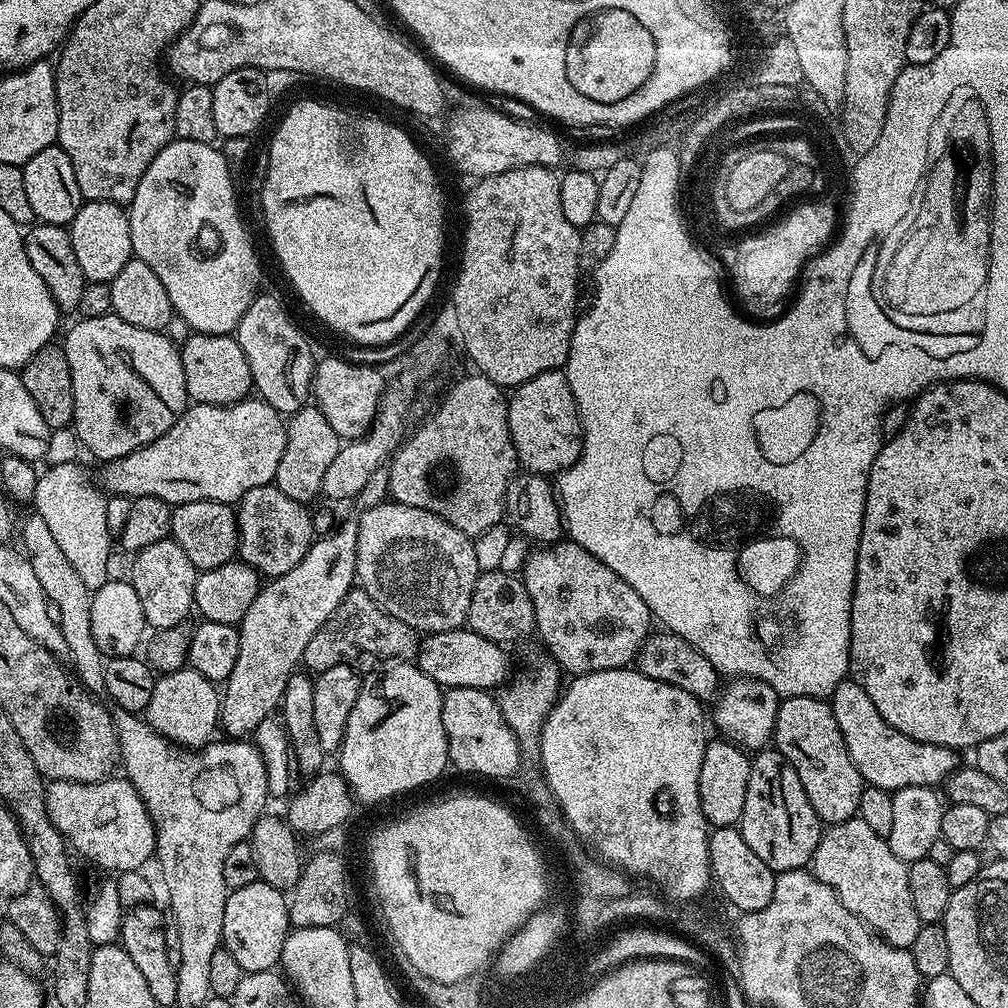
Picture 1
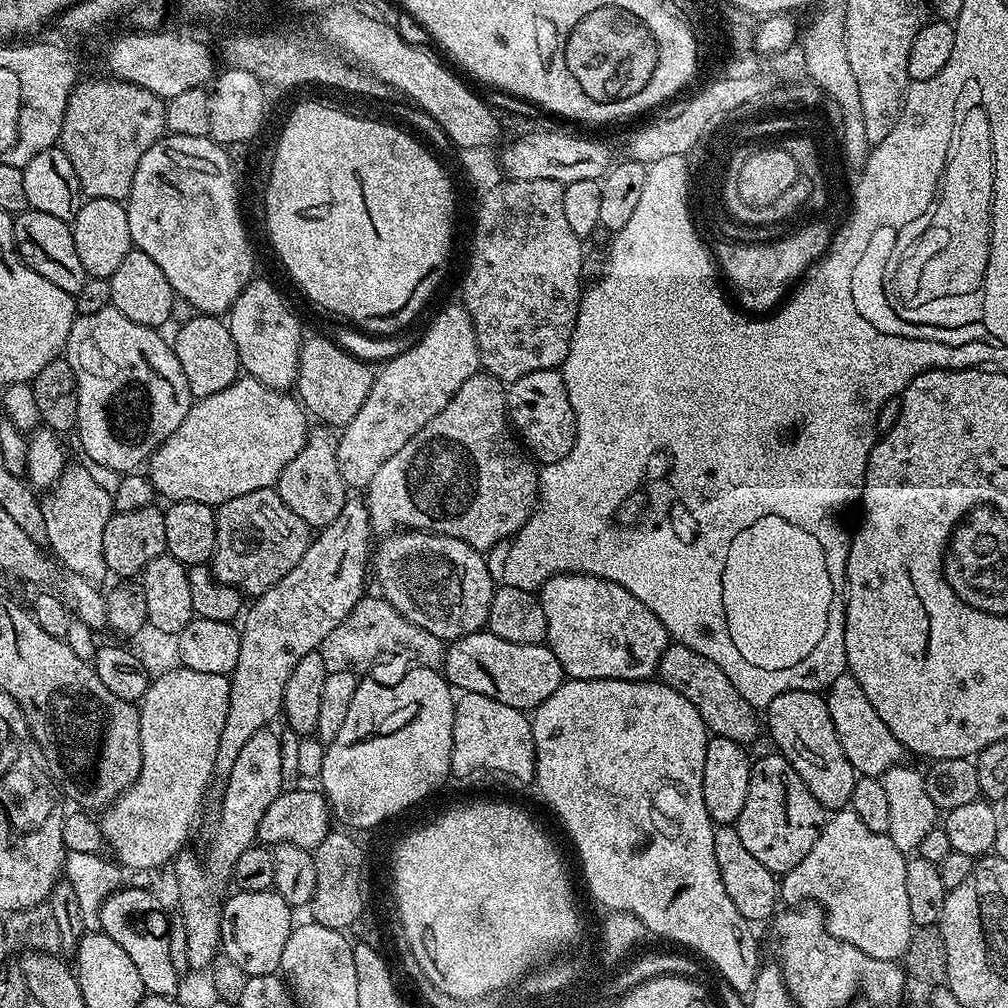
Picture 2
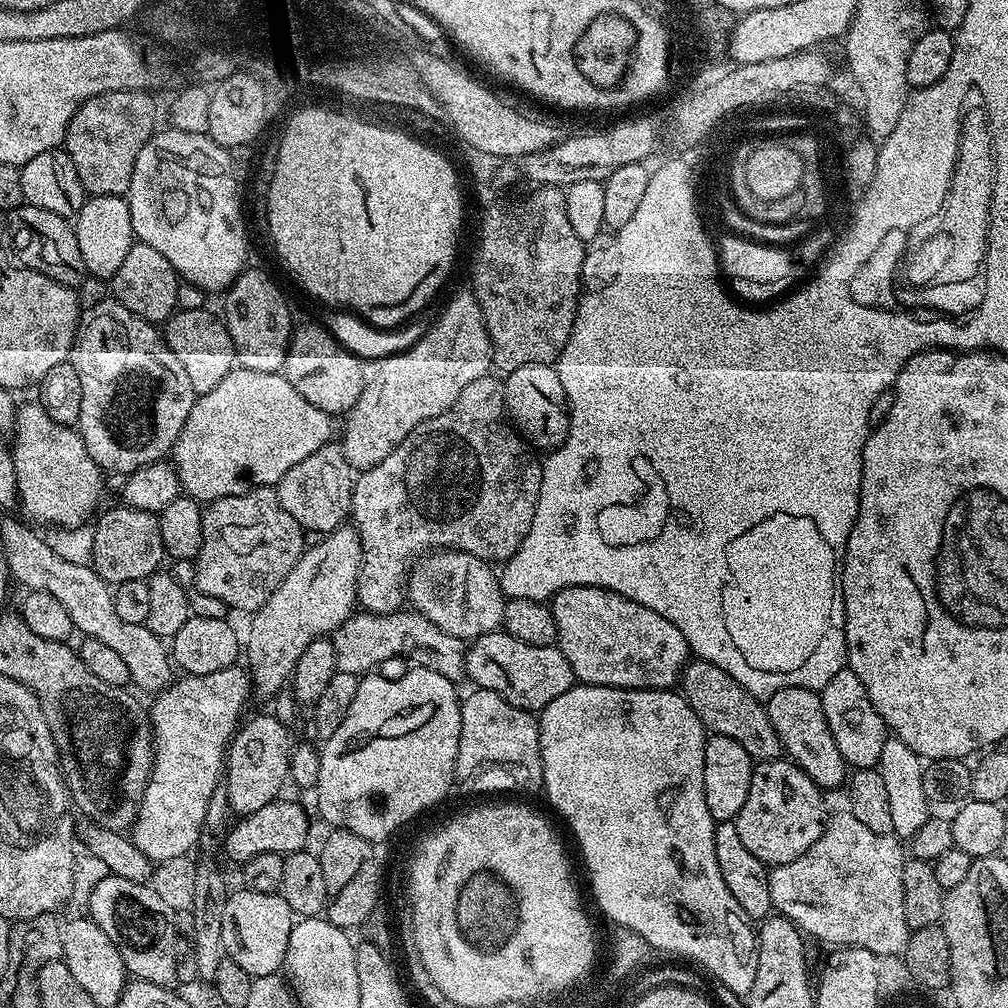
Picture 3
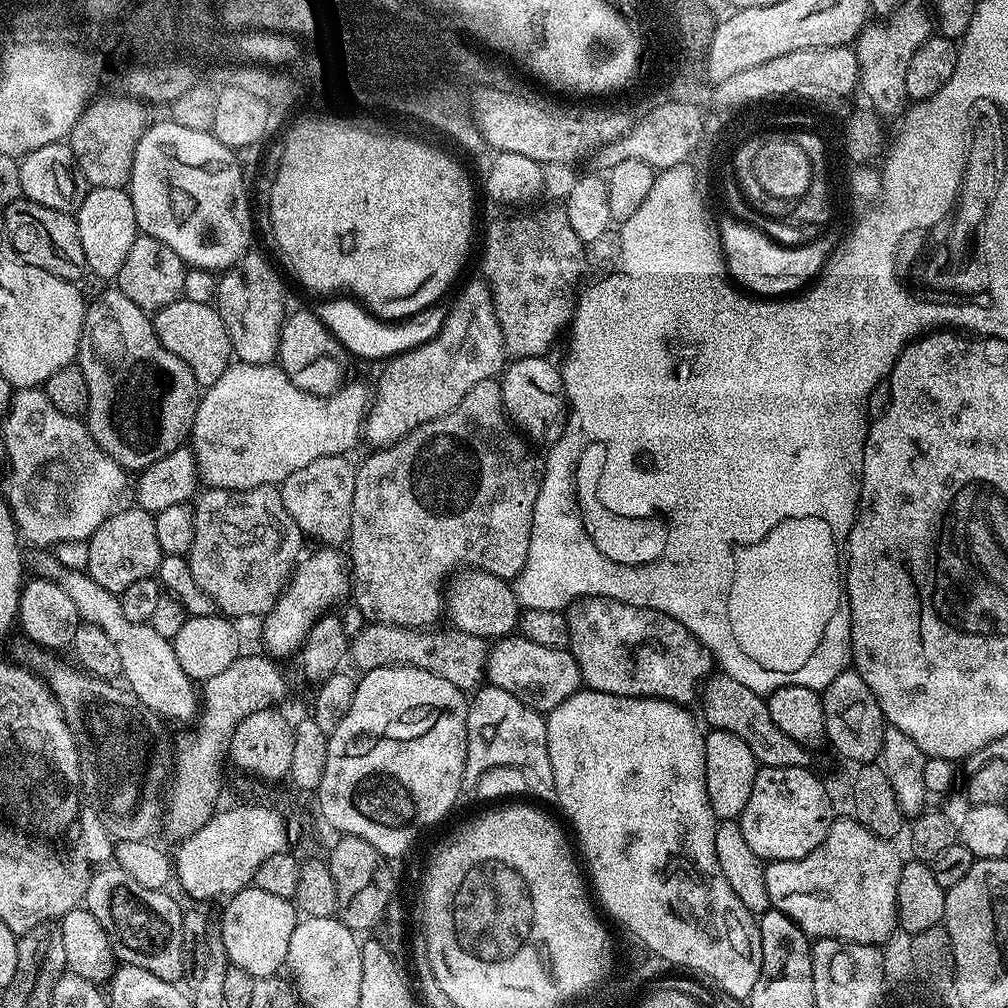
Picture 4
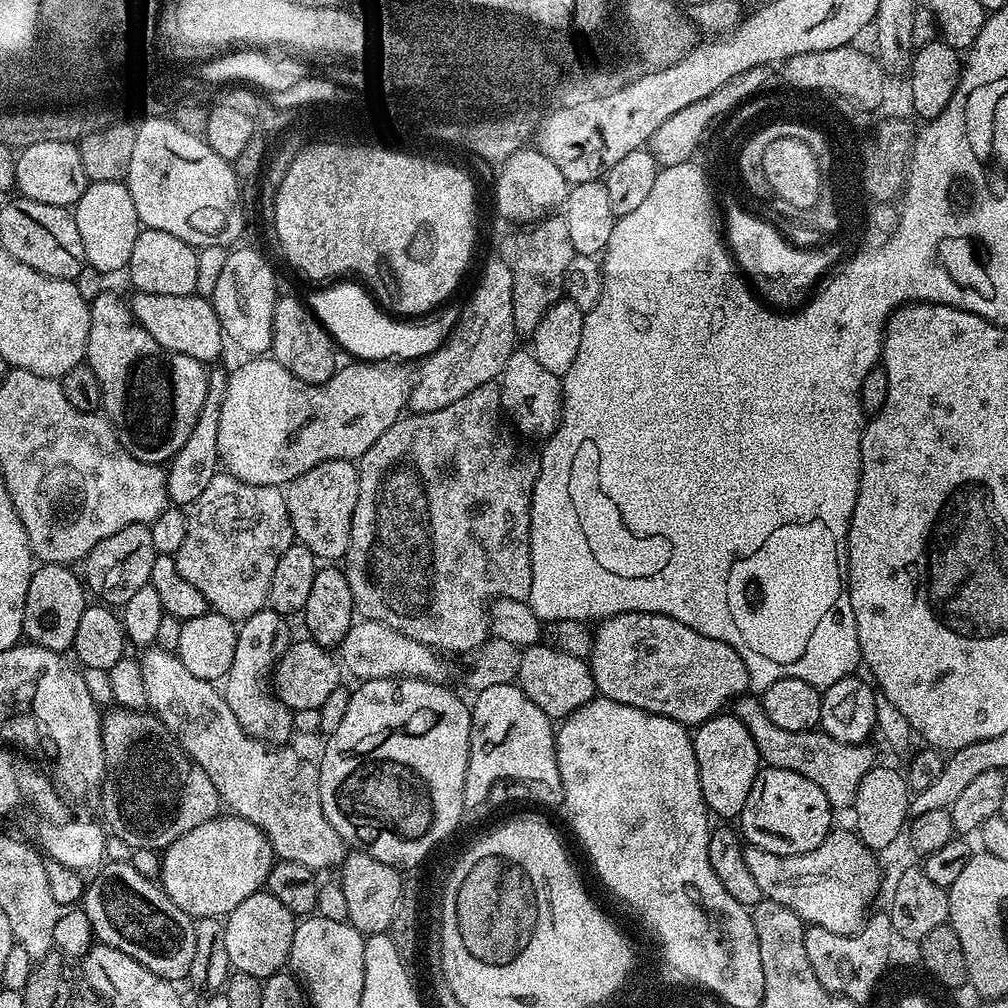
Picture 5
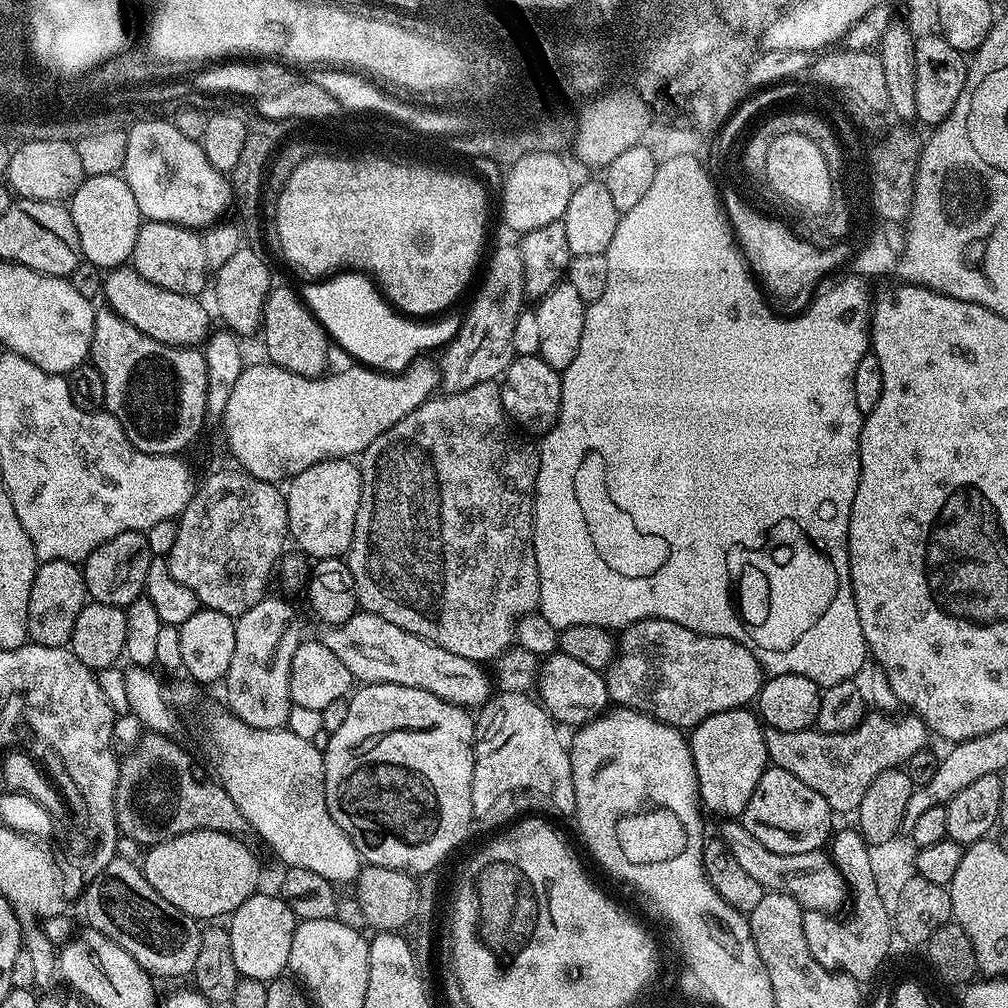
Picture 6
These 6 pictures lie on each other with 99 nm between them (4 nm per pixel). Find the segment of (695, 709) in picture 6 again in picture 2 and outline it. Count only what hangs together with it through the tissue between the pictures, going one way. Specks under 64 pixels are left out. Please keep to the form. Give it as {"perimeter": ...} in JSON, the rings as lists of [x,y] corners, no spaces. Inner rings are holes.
{"perimeter":[[[564,572],[560,576],[551,576],[540,589],[538,589],[542,614],[546,614],[546,626],[548,627],[548,649],[558,658],[565,677],[569,680],[651,680],[657,675],[660,659],[670,643],[670,637],[666,626],[655,616],[645,604],[638,602],[630,590],[618,586],[613,580],[603,580],[600,576],[586,576],[582,572]]]}

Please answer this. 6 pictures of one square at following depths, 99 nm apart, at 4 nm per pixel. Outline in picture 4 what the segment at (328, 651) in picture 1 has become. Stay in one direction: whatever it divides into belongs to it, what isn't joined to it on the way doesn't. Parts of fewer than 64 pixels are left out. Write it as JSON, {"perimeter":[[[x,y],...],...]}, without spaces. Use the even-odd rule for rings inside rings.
{"perimeter":[[[371,622],[363,626],[365,628],[357,636],[355,633],[350,640],[350,660],[360,670],[407,664],[409,668],[430,670],[430,674],[438,674],[438,678],[446,678],[446,682],[454,682],[454,686],[465,690],[475,690],[485,683],[490,653],[490,644],[485,637],[459,630],[440,633],[432,632],[436,630],[399,628]]]}

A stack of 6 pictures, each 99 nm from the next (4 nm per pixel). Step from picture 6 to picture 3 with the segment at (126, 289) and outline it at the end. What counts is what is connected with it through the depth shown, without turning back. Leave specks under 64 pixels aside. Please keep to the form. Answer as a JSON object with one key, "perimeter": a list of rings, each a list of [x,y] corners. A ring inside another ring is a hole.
{"perimeter":[[[207,307],[198,310],[177,310],[168,317],[162,328],[162,335],[170,350],[174,350],[174,358],[182,362],[182,370],[186,370],[186,378],[190,378],[190,386],[197,396],[206,394],[226,378],[232,369],[237,367],[236,348],[228,333],[228,325],[219,315],[208,312]]]}

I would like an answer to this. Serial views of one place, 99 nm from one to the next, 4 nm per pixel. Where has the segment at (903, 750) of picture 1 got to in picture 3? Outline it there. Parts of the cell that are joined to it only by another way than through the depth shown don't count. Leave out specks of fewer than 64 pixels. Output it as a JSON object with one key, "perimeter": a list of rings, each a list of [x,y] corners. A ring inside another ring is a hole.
{"perimeter":[[[846,666],[838,670],[838,674],[834,674],[834,678],[830,678],[830,682],[826,682],[826,686],[819,689],[819,693],[830,734],[834,734],[834,742],[845,765],[856,770],[875,769],[882,754],[883,744],[890,737],[890,733],[884,725],[884,719],[872,708],[870,698],[866,694],[866,686],[860,681],[858,674],[854,674],[852,669]]]}

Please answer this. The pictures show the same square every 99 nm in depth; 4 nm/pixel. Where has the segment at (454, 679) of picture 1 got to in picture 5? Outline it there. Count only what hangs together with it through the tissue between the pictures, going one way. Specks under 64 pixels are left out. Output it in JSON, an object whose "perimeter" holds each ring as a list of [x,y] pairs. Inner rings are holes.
{"perimeter":[[[544,642],[523,649],[518,684],[523,688],[526,698],[530,698],[530,702],[534,702],[534,706],[538,706],[538,710],[542,710],[554,722],[563,721],[565,716],[597,695],[591,663],[560,652]]]}

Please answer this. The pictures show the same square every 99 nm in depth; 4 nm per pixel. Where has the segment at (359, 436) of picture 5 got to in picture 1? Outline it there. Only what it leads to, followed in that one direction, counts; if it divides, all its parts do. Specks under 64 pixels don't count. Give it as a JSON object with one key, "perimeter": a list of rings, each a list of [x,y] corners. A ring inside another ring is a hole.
{"perimeter":[[[245,398],[236,404],[193,403],[162,438],[154,438],[154,442],[122,458],[107,461],[101,467],[104,469],[100,472],[99,483],[105,493],[113,496],[153,496],[173,506],[199,500],[235,505],[250,490],[275,481],[282,450],[286,450],[287,433],[285,417],[259,398]]]}

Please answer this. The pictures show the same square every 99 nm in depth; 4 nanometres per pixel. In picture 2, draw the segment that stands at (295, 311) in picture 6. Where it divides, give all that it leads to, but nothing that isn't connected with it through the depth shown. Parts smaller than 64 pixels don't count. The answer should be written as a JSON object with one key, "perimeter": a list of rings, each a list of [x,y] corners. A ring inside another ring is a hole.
{"perimeter":[[[312,336],[301,343],[294,392],[307,415],[312,418],[317,416],[321,425],[343,429],[354,414],[362,410],[362,402],[366,402],[366,394],[370,394],[373,379],[373,365],[351,356],[335,339]]]}

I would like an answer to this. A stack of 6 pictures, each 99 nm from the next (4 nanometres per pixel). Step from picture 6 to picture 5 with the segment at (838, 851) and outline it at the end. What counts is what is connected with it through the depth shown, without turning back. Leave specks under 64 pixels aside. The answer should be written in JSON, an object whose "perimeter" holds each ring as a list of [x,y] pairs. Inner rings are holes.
{"perimeter":[[[884,910],[873,911],[853,936],[830,934],[830,930],[811,926],[804,929],[806,958],[810,958],[810,966],[814,966],[818,982],[822,982],[827,992],[845,996],[848,1000],[864,996],[868,988],[872,987],[873,980],[876,980],[877,973],[883,972],[883,968],[889,965],[892,940],[894,941],[892,919]]]}

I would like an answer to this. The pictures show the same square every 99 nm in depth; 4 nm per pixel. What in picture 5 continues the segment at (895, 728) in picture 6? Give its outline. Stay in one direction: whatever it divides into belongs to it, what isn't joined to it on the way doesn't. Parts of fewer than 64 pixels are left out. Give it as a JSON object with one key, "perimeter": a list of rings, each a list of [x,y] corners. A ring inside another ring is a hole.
{"perimeter":[[[752,694],[737,696],[731,705],[730,712],[731,715],[738,718],[738,722],[742,722],[742,726],[746,726],[746,730],[750,730],[750,738],[754,738],[761,761],[767,767],[794,770],[798,774],[802,774],[802,778],[810,778],[810,782],[814,782],[814,786],[818,786],[822,790],[822,794],[826,794],[826,798],[832,803],[833,809],[846,808],[848,810],[853,807],[855,794],[858,792],[862,778],[877,763],[878,758],[868,749],[867,743],[843,744],[834,738],[830,738],[822,730],[795,732],[794,730],[782,730],[782,726],[774,726],[774,722],[770,722],[770,718],[766,714],[763,703],[757,697],[755,700]]]}

